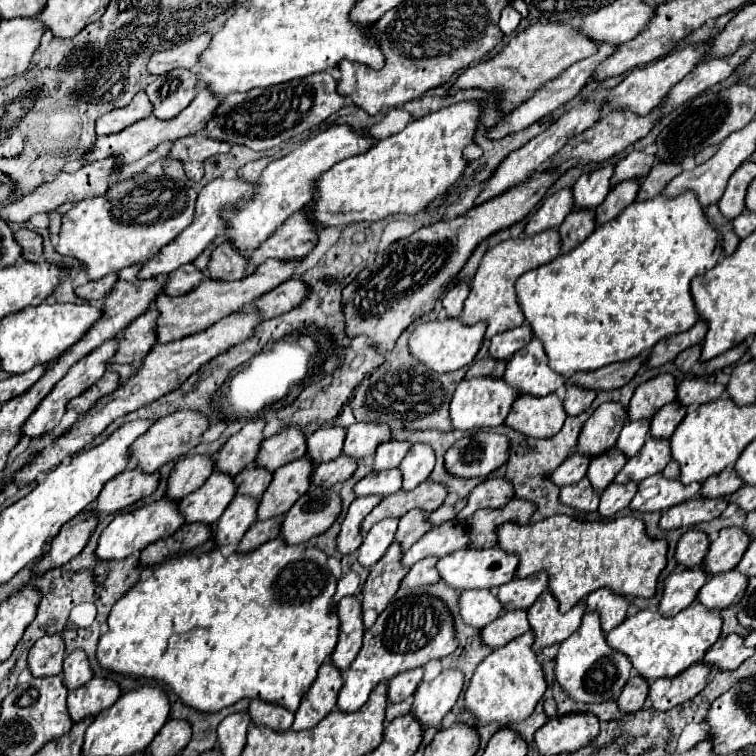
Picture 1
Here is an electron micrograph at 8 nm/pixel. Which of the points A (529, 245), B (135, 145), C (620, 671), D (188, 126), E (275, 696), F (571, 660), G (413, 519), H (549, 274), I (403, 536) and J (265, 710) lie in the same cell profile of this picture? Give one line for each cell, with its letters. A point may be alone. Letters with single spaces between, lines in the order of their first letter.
A
B D
C F
E
G I
H
J

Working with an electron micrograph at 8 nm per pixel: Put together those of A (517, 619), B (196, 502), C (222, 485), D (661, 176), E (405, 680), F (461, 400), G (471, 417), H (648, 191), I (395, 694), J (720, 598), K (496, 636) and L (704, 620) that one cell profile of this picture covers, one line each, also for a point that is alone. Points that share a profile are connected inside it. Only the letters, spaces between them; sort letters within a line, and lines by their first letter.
A K
B C
D H
E I
F G
J
L

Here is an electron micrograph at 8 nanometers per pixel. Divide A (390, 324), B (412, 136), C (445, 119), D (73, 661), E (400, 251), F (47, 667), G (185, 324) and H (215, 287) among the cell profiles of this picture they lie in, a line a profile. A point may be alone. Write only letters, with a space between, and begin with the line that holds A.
A E
B C
D
F
G H

